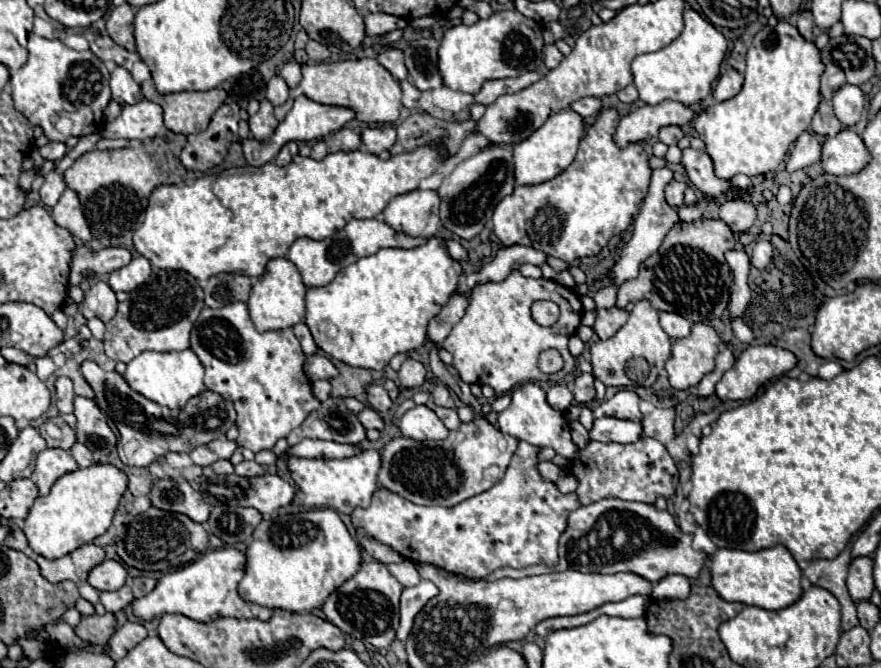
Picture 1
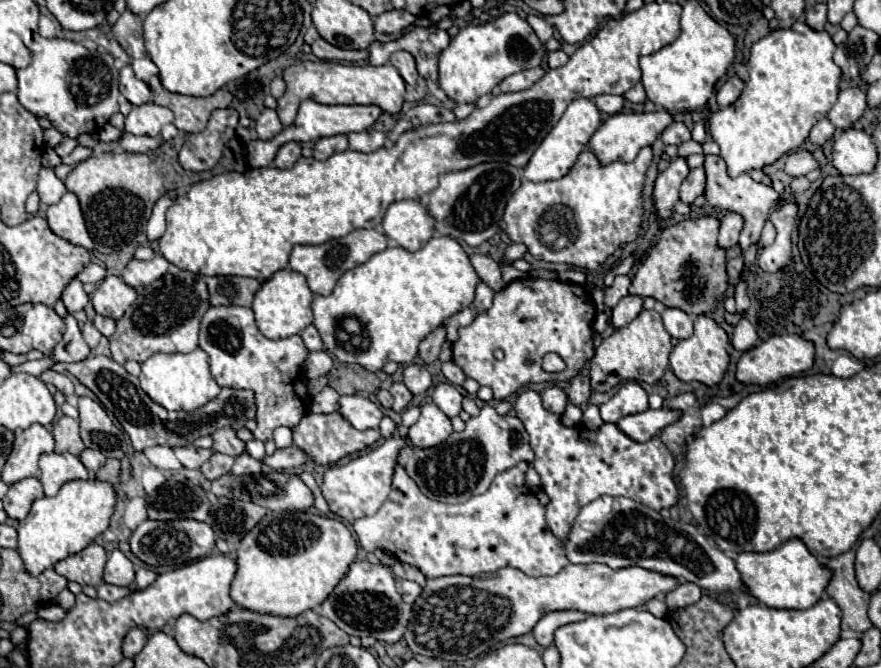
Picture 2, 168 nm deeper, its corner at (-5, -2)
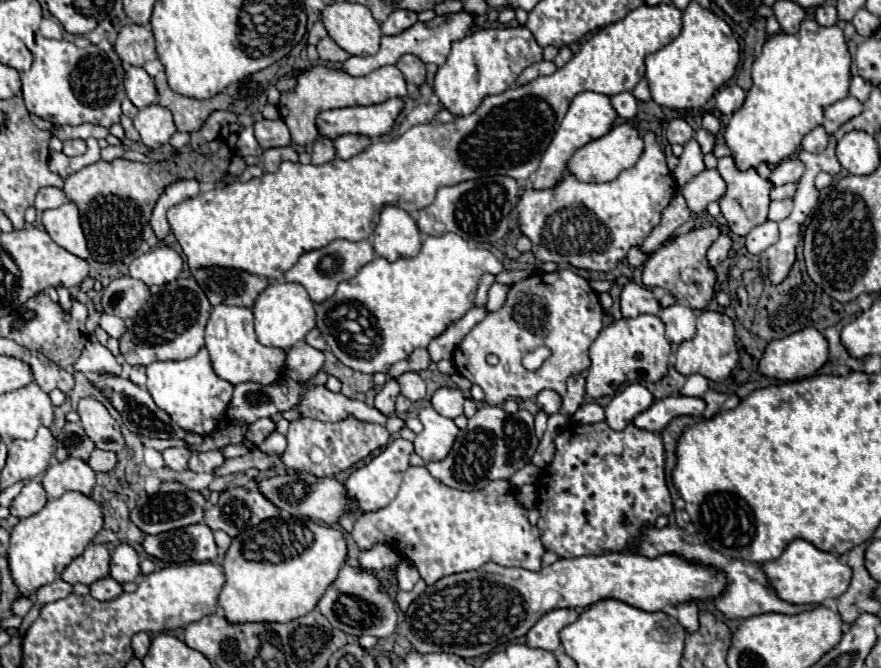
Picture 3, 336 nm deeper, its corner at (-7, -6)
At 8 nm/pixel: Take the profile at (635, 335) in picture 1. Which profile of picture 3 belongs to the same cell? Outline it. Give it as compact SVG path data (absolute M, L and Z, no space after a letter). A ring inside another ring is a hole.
M638 315L634 319L620 319L610 323L604 331L600 331L598 339L590 345L590 359L592 365L586 377L586 393L592 399L614 395L626 383L656 383L668 373L668 359L670 359L670 341L666 339L666 329L660 317L656 315Z

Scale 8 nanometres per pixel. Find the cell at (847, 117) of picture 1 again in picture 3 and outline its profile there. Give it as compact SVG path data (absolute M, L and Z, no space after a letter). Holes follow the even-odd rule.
M848 95L846 99L838 101L838 103L832 103L830 107L826 107L824 111L824 129L832 135L836 133L846 121L850 121L852 117L860 115L862 113L862 101L854 99L852 95Z

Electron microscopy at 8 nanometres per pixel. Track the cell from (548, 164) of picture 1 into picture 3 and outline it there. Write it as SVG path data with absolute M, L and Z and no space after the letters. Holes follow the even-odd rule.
M592 91L578 93L572 99L570 109L568 109L564 121L560 123L556 135L552 137L552 141L550 141L550 145L548 145L542 161L540 161L538 171L534 173L534 189L550 189L550 187L554 187L560 181L562 173L566 171L566 163L574 155L574 151L580 149L580 147L584 147L588 141L606 135L612 129L614 119L616 119L616 111L612 109L610 99L606 95L592 93Z

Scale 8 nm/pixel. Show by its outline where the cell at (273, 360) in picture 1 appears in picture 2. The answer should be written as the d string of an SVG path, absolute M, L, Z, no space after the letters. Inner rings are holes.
M210 307L200 323L200 347L208 353L210 357L210 373L220 383L220 387L236 387L236 389L250 389L256 393L256 431L254 437L260 441L270 441L272 431L276 427L294 427L306 413L308 413L308 403L310 395L306 389L306 379L302 375L302 363L308 355L308 349L304 347L300 335L286 337L286 339L266 339L256 323L254 323L254 313L250 307Z

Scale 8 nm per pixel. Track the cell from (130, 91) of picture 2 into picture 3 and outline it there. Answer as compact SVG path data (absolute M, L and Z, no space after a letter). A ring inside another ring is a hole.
M130 67L124 75L124 89L128 99L138 107L146 107L158 103L158 93L152 77L142 67Z

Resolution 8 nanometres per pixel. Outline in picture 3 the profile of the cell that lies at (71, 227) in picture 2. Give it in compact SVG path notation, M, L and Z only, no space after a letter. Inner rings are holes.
M68 201L62 207L44 211L42 223L48 235L54 239L54 243L58 243L60 247L64 247L76 257L88 259L90 251L80 227L80 213L78 213L78 207L74 207L74 203Z

